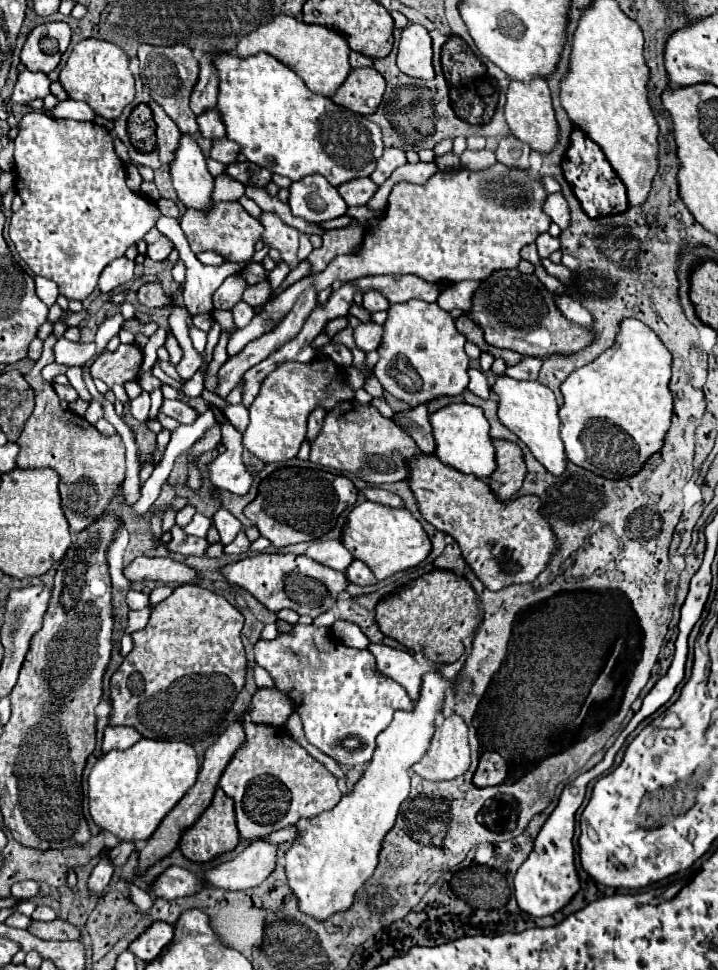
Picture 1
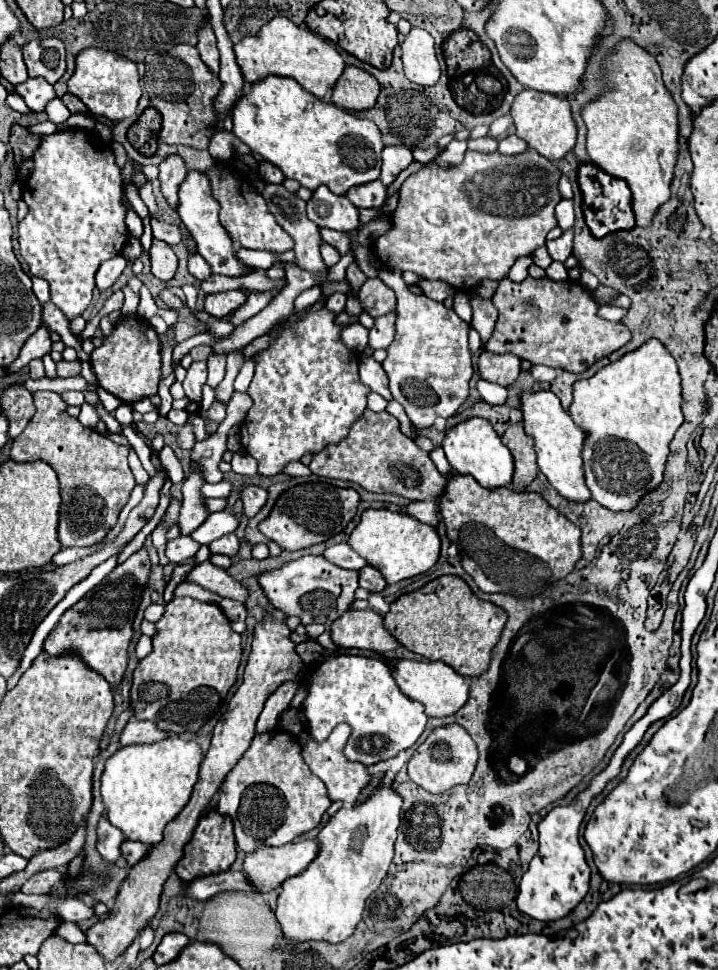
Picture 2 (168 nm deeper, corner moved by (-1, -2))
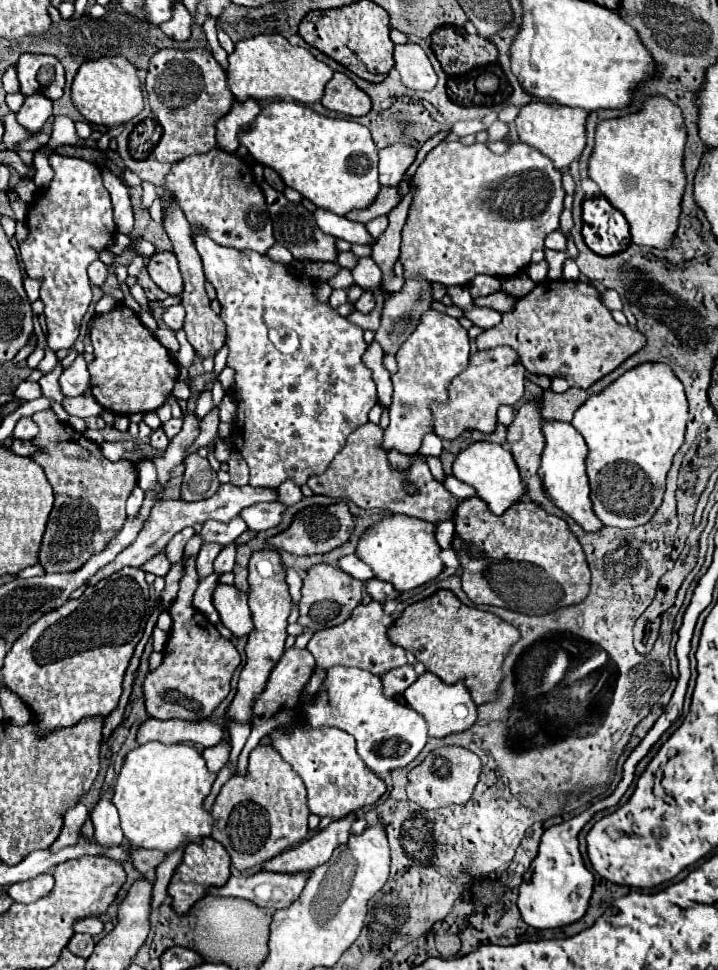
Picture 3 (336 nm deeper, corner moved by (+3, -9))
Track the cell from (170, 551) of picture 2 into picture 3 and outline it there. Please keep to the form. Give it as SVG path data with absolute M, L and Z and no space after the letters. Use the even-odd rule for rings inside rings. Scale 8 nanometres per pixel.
M159 553L159 555L155 555L153 559L149 559L141 569L143 569L145 573L153 573L153 575L157 575L157 577L165 577L165 575L169 573L171 565L169 565L167 557L165 557L163 553Z

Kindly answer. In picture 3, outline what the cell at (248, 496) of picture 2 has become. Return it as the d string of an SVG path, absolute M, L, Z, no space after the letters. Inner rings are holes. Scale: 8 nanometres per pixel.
M255 503L241 511L247 527L253 531L267 531L281 523L281 515L287 507L283 503Z

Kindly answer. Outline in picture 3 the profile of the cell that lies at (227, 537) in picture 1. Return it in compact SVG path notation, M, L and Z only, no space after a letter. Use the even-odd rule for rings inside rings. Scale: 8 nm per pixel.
M227 545L227 547L223 547L223 551L217 555L213 569L215 569L217 575L223 575L223 573L227 573L227 571L233 571L233 565L235 565L235 545Z

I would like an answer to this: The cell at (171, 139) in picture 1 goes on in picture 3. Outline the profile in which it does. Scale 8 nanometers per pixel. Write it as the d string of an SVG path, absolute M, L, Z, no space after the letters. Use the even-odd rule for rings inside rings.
M173 203L173 207L169 207L167 215L165 215L165 231L173 243L173 253L179 259L179 267L183 273L183 281L185 281L185 291L181 297L181 303L187 311L185 317L185 335L187 341L193 345L195 353L205 359L205 357L213 357L219 353L219 349L225 345L225 323L221 321L221 317L209 307L209 297L205 293L205 275L203 275L203 267L201 267L201 257L195 249L195 243L191 241L191 233L189 233L189 223L183 215L183 211L179 211L179 207Z

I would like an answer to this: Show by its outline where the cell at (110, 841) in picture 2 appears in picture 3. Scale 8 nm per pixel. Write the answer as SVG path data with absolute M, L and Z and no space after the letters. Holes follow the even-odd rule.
M101 799L95 809L91 811L91 821L95 827L95 839L101 845L121 845L123 833L119 827L119 813L117 807L111 803L111 799Z

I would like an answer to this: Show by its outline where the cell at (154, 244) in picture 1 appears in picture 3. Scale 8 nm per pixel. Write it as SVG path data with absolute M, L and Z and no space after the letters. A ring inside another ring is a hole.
M171 251L155 253L149 259L147 269L149 269L149 275L159 289L163 289L167 295L181 297L183 279L181 279L181 271L179 271L179 265L177 265L177 257Z

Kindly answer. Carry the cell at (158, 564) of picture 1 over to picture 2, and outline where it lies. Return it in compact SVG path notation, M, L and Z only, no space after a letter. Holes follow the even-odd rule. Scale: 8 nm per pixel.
M209 560L197 564L185 576L185 580L191 580L191 582L203 586L205 590L211 590L223 598L233 598L239 602L245 602L245 598L247 598L247 590L237 580L233 580L223 568L213 566Z

